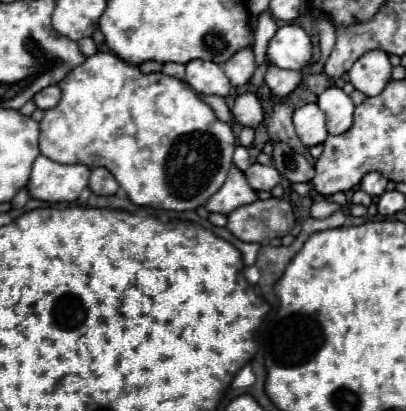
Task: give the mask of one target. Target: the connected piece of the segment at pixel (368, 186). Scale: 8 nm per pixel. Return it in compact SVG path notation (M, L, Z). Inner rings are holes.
M369 172L369 174L365 174L363 180L359 182L359 188L361 188L363 192L367 192L369 196L373 196L373 198L381 196L381 194L385 192L385 186L387 186L387 180L385 180L379 172Z

